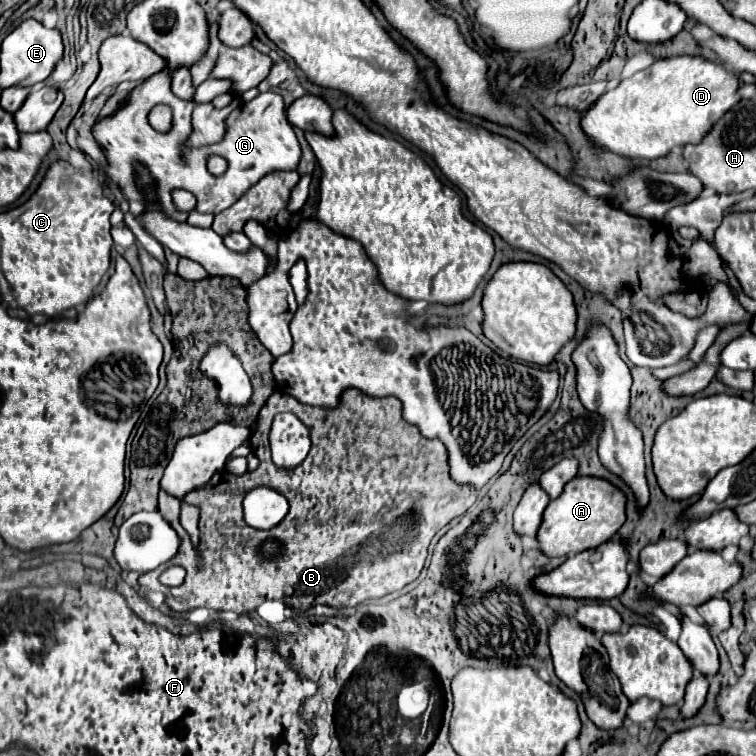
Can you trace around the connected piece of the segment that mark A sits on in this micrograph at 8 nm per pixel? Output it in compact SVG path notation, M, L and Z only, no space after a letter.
M574 476L562 496L552 500L544 512L538 544L546 556L570 556L588 548L598 548L610 540L626 522L626 494L606 478Z

